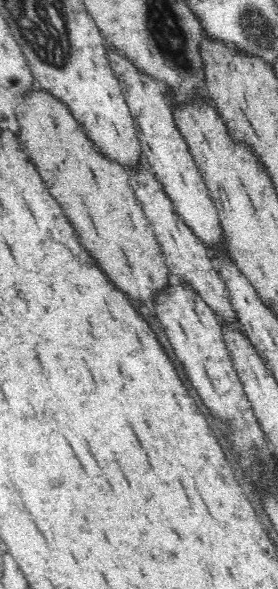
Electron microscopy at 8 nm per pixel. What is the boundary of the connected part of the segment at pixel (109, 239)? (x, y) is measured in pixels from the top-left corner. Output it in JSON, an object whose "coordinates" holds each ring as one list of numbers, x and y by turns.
{"coordinates":[[33,90,17,108,17,118,21,122,21,140,25,148,35,160,37,170,41,168,39,174,49,194,53,194,65,214,71,216,69,222,77,232,81,246,89,248,87,252,95,258,105,276,121,292,125,292,129,300,139,302,143,306,153,304,157,292,169,286,171,275,153,227,150,226,141,203,129,184,128,171,100,153,89,140,89,135,85,133,81,123,77,122,69,109,48,90]]}

